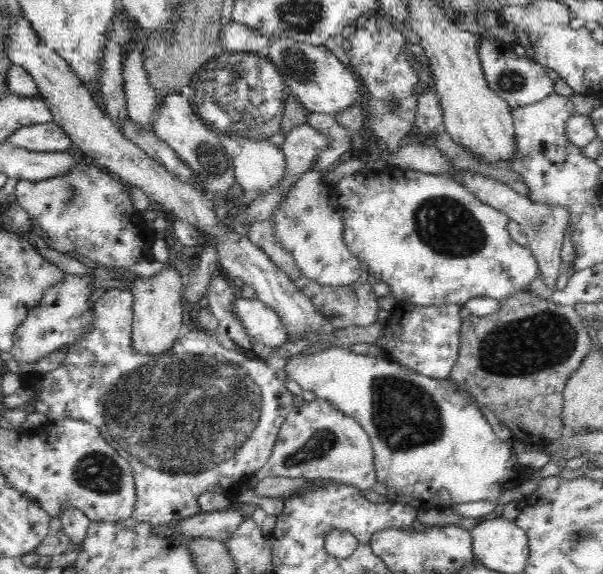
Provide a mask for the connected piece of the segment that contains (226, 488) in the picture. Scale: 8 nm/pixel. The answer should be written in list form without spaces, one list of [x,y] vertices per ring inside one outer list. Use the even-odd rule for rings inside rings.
[[[121,289],[106,290],[95,302],[92,314],[94,316],[88,332],[81,339],[78,339],[71,349],[68,349],[67,357],[59,367],[48,371],[46,374],[19,375],[22,378],[23,386],[31,387],[38,393],[37,398],[33,400],[35,412],[43,413],[49,422],[67,418],[89,422],[98,428],[100,434],[117,450],[117,453],[120,453],[121,456],[128,460],[132,467],[137,489],[136,506],[132,513],[132,518],[135,521],[150,523],[152,527],[177,524],[181,520],[201,511],[197,503],[198,496],[207,492],[228,496],[231,501],[243,499],[248,487],[253,483],[254,473],[267,463],[268,457],[273,453],[273,445],[277,441],[281,425],[294,406],[294,395],[287,390],[285,381],[277,377],[276,370],[269,367],[266,361],[247,358],[236,350],[227,349],[218,343],[216,335],[200,328],[191,330],[180,339],[177,338],[177,341],[168,352],[157,353],[157,356],[136,353],[131,342],[134,298],[129,291],[121,291]]]

